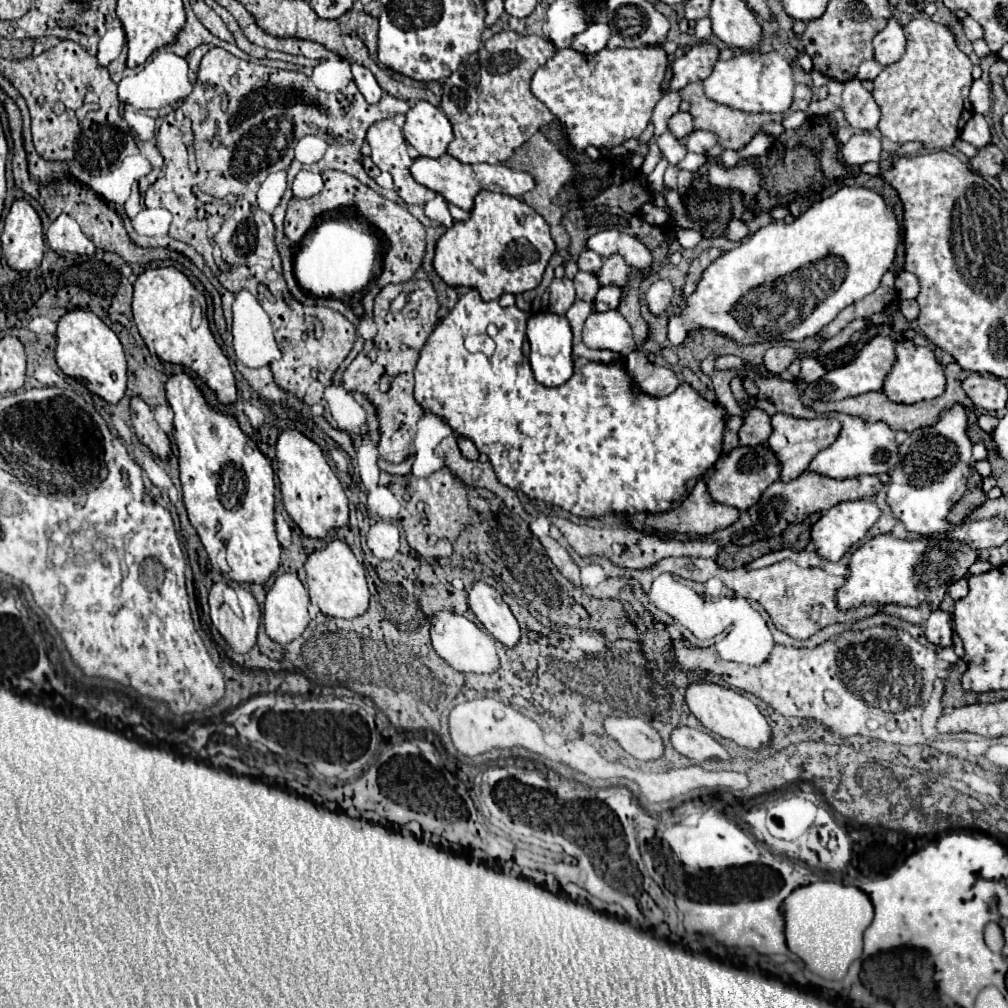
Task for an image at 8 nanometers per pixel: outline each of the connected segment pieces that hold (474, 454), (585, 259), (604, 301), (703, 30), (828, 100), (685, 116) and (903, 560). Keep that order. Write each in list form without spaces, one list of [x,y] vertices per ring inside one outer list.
[[[458,438],[458,446],[460,446],[460,452],[462,452],[464,458],[468,458],[468,460],[476,460],[478,458],[478,450],[476,450],[476,446],[474,446],[472,440]]]
[[[582,250],[580,258],[578,258],[578,268],[582,272],[598,274],[602,268],[602,256],[596,256],[596,252],[592,252],[592,250]]]
[[[602,286],[594,298],[594,310],[596,312],[606,312],[606,310],[614,310],[620,304],[620,294],[622,290],[616,286]]]
[[[710,18],[698,20],[696,26],[694,26],[694,30],[696,30],[696,38],[698,38],[700,42],[706,42],[706,40],[712,36],[712,24],[710,24]]]
[[[830,79],[827,86],[828,96],[823,100],[814,100],[806,110],[808,116],[825,116],[840,108],[844,84]]]
[[[676,112],[668,118],[668,132],[676,138],[686,138],[694,130],[692,116],[688,112]]]
[[[882,534],[872,540],[866,540],[852,556],[848,562],[848,578],[846,584],[836,592],[836,604],[840,610],[848,608],[858,608],[862,604],[900,604],[900,606],[920,606],[922,602],[930,606],[938,606],[948,592],[948,586],[960,580],[962,576],[968,574],[968,568],[976,560],[976,550],[968,548],[966,544],[950,538],[942,540],[928,540],[922,538],[918,542],[908,542],[908,540],[898,540],[892,534]]]

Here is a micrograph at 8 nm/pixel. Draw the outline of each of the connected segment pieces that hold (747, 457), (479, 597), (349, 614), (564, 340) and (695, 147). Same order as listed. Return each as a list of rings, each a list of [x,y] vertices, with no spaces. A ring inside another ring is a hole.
[[[760,444],[760,446],[754,446],[754,448],[752,446],[738,446],[730,454],[722,456],[718,462],[724,462],[724,464],[720,464],[716,474],[710,478],[708,492],[716,502],[732,506],[740,512],[748,510],[752,504],[756,504],[760,500],[762,492],[772,482],[776,482],[778,476],[780,476],[778,460],[766,444]]]
[[[476,582],[470,590],[470,608],[482,626],[506,648],[514,648],[518,644],[522,634],[520,624],[492,586]]]
[[[334,540],[326,548],[312,552],[306,562],[306,574],[310,600],[320,608],[322,614],[350,620],[362,616],[368,610],[370,592],[366,584],[366,570],[342,540]]]
[[[542,312],[536,314],[528,320],[528,342],[530,342],[530,366],[534,370],[534,376],[540,384],[548,388],[562,386],[570,376],[574,368],[574,358],[572,358],[572,330],[566,320],[566,316],[560,314],[550,314]]]
[[[692,132],[686,138],[686,150],[688,152],[696,152],[696,154],[704,154],[706,150],[710,150],[712,146],[716,146],[716,136],[712,136],[712,132]]]

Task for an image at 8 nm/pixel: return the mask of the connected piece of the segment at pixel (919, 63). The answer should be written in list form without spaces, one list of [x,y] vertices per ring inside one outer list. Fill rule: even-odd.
[[[918,18],[910,20],[904,26],[906,34],[906,54],[902,56],[900,62],[892,64],[890,68],[882,70],[874,78],[874,90],[872,96],[876,104],[880,106],[882,118],[878,124],[878,130],[884,138],[896,144],[906,144],[906,142],[920,142],[924,148],[950,148],[954,140],[960,136],[964,124],[972,118],[970,116],[970,82],[972,82],[972,62],[970,58],[956,46],[954,34],[948,24],[938,24],[932,22],[930,18]]]

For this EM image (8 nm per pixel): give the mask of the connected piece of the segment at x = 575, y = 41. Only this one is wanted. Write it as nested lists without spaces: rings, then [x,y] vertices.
[[[594,22],[584,32],[580,32],[580,36],[572,38],[570,48],[576,52],[582,52],[582,54],[592,54],[592,52],[602,50],[608,40],[610,40],[610,28],[606,24]]]

